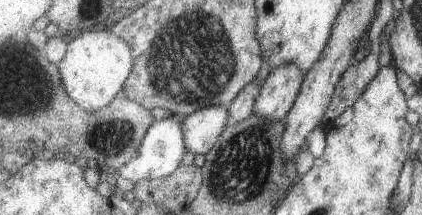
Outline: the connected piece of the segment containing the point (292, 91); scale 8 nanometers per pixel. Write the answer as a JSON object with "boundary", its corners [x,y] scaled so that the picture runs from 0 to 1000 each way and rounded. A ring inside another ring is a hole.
{"boundary":[[[699,293],[668,298],[640,330],[604,479],[602,526],[635,558],[678,558],[720,391],[720,326]]]}

